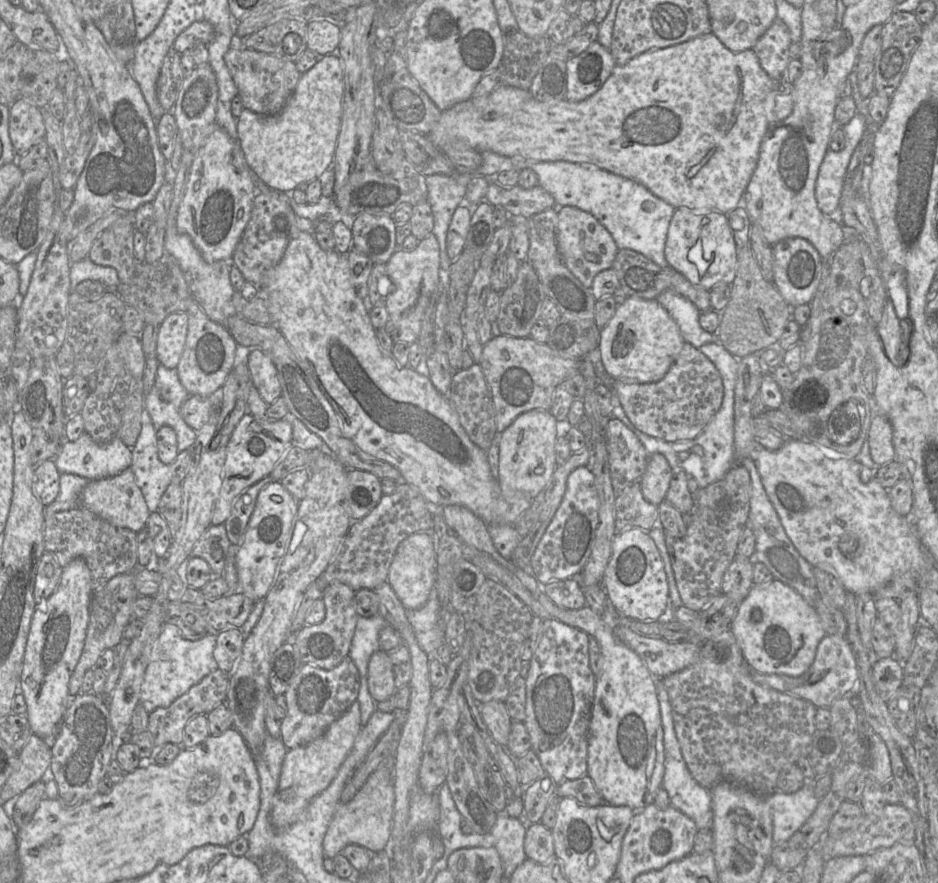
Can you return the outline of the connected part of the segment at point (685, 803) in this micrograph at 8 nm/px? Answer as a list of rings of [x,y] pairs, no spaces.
[[[656,679],[657,697],[659,701],[661,721],[663,727],[663,741],[665,750],[665,769],[662,787],[670,797],[671,806],[675,807],[691,818],[698,830],[711,829],[713,821],[712,798],[708,788],[701,786],[691,775],[682,756],[681,748],[676,737],[672,708],[668,693],[662,683],[662,679]]]

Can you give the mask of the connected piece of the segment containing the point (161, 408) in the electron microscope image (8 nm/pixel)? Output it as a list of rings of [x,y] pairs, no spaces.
[[[159,364],[154,386],[144,398],[144,408],[148,411],[153,426],[157,431],[163,426],[173,428],[177,436],[177,448],[179,452],[189,450],[197,437],[197,431],[189,427],[180,416],[180,407],[189,397],[190,394],[179,380],[177,369],[168,369]]]

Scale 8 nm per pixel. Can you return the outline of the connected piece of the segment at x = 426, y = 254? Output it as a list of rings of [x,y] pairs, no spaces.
[[[431,233],[423,240],[419,241],[418,246],[412,251],[406,251],[397,246],[396,251],[392,254],[386,263],[386,271],[392,282],[392,288],[385,298],[385,307],[389,314],[389,319],[394,325],[394,332],[390,335],[393,342],[402,342],[413,344],[418,341],[424,312],[428,305],[435,301],[439,293],[442,276],[440,266],[440,246],[436,236]]]

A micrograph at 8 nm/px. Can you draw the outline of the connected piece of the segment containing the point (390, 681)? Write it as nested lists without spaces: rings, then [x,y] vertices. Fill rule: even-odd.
[[[382,649],[375,651],[369,659],[367,683],[375,702],[388,699],[396,690],[392,662]]]

